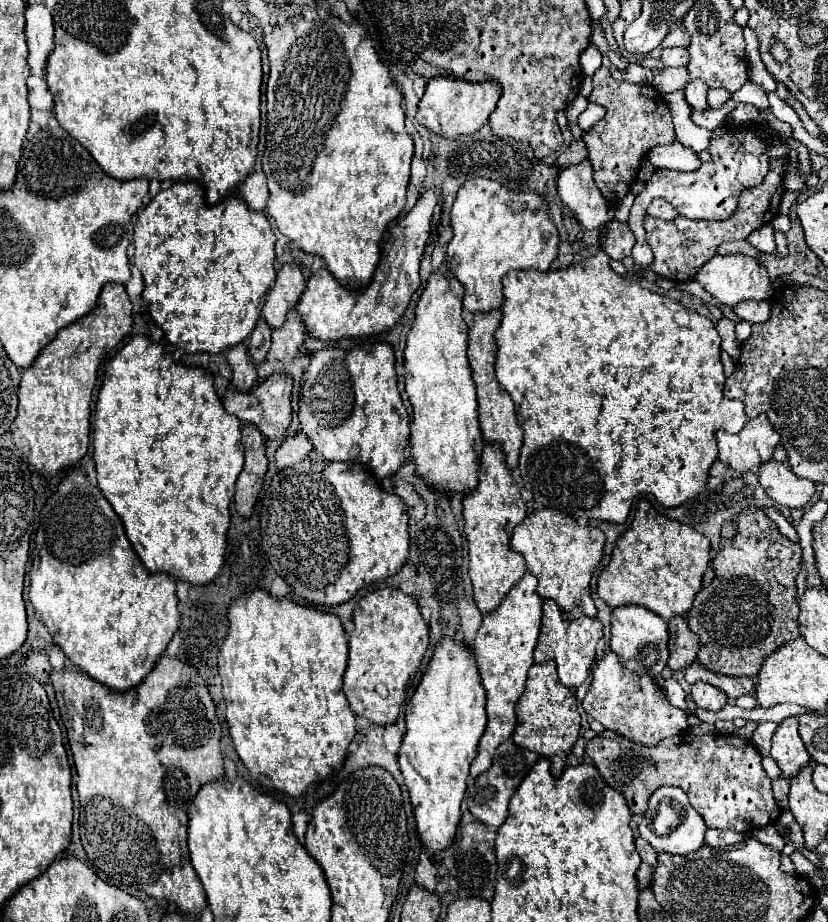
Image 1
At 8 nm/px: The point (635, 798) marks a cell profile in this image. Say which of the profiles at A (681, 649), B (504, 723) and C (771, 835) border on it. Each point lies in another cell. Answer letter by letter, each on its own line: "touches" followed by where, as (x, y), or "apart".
A: apart
B: apart
C: touches (760, 826)

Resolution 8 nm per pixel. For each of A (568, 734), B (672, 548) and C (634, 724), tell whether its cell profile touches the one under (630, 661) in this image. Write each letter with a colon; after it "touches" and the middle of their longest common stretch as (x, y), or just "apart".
A: apart
B: touches (645, 608)
C: touches (628, 668)

